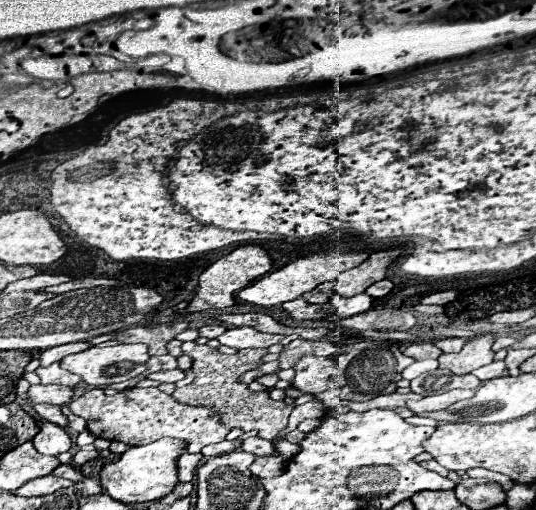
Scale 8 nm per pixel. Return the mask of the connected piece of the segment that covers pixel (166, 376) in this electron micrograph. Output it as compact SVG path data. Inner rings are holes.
M175 368L175 370L159 370L159 372L149 374L147 378L157 380L157 382L179 382L179 380L185 378L185 372L179 370L179 368Z

